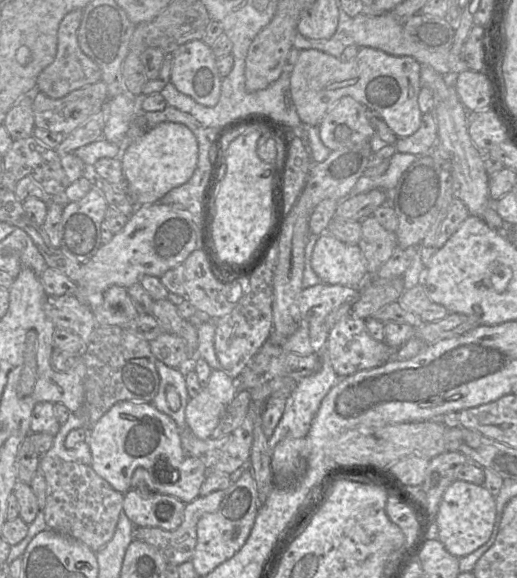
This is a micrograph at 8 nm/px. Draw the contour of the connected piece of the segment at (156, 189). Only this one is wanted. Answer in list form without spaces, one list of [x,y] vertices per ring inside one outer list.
[[[164,122],[142,137],[131,140],[127,148],[120,153],[120,161],[134,209],[137,206],[153,204],[192,177],[198,162],[197,139],[187,126]]]

